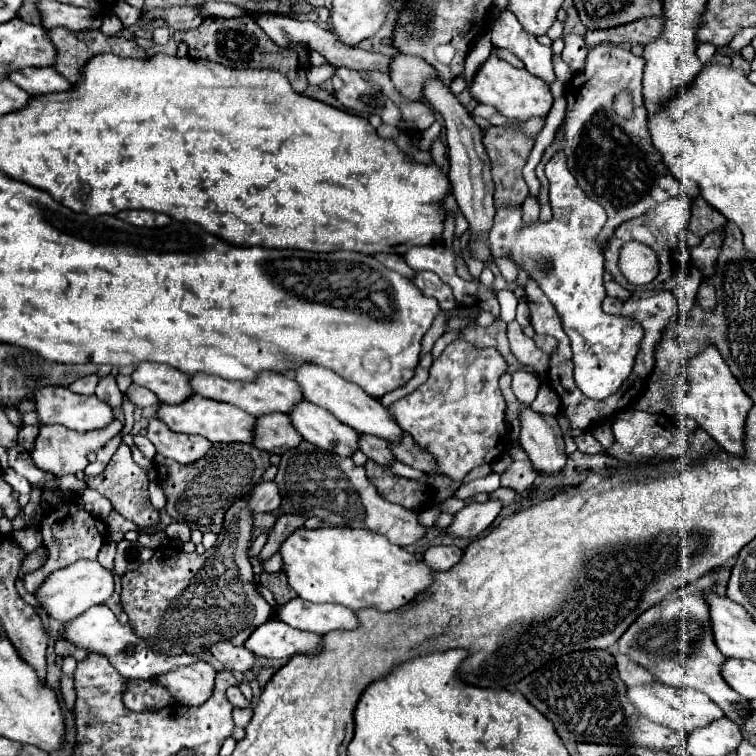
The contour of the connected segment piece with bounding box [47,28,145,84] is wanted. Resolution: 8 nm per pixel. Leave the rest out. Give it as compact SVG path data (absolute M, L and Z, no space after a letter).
M51 28L47 30L47 36L57 52L53 68L71 84L79 80L81 66L95 54L113 52L117 56L145 58L143 48L135 40L105 36L101 30L71 32L67 28Z

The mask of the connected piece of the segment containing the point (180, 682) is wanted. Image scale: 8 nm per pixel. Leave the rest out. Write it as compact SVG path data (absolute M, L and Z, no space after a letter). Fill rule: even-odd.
M195 662L189 666L179 666L163 676L155 676L151 682L165 686L175 702L185 706L199 706L213 692L215 668L209 662Z

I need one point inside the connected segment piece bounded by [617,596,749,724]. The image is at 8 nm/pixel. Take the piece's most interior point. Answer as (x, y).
(673, 640)

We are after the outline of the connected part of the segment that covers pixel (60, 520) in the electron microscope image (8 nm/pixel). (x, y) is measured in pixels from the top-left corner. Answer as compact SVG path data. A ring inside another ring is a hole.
M75 498L65 500L55 504L43 518L41 522L41 536L43 536L43 548L47 552L47 560L41 568L25 574L25 588L29 592L37 590L37 584L41 584L41 580L45 580L53 570L57 568L65 568L77 560L97 560L97 554L105 542L107 536L107 526L103 520L97 520L91 512L87 512L85 508L79 506L79 502Z

